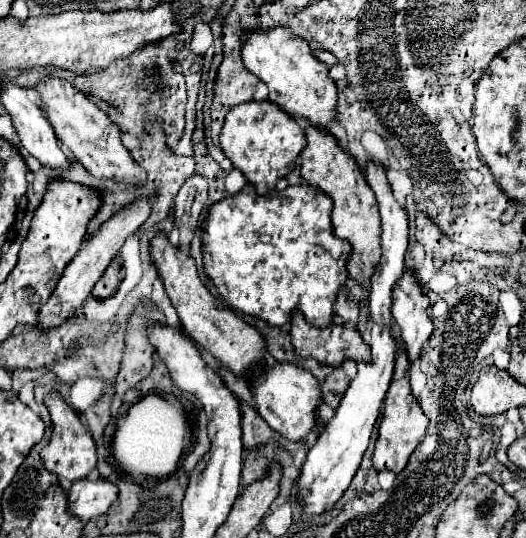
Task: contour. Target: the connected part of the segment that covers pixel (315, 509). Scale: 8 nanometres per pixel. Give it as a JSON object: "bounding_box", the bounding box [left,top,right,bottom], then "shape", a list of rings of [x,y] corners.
{"bounding_box":[298,161,408,515],"shape":[[[368,161],[364,171],[366,183],[372,187],[380,217],[382,217],[382,257],[376,265],[376,271],[372,275],[372,291],[368,299],[370,309],[370,333],[372,333],[372,361],[370,363],[358,363],[358,375],[350,383],[348,391],[344,393],[344,399],[340,401],[334,419],[322,429],[318,441],[308,451],[308,457],[302,467],[302,475],[298,479],[300,485],[300,497],[304,501],[304,509],[310,515],[320,515],[334,507],[334,503],[342,497],[342,493],[348,489],[352,477],[356,475],[362,455],[368,449],[370,433],[374,429],[374,423],[380,415],[382,401],[386,397],[386,391],[390,387],[390,379],[394,373],[394,359],[396,359],[396,343],[392,337],[392,287],[404,273],[404,255],[408,249],[408,215],[400,207],[400,203],[392,195],[392,187],[386,177],[386,169],[376,163]]]}

